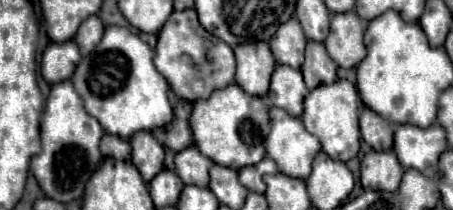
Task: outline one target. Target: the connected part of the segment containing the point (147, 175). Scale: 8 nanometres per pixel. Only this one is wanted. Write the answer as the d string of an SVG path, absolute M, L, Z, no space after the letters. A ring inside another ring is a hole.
M150 132L134 134L130 144L134 166L140 170L144 182L150 182L158 172L164 170L164 146Z

